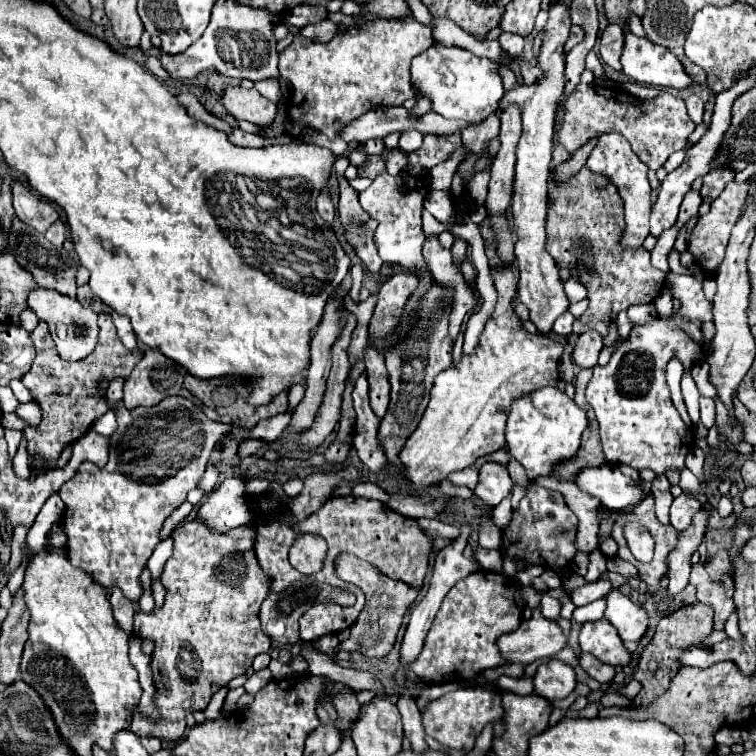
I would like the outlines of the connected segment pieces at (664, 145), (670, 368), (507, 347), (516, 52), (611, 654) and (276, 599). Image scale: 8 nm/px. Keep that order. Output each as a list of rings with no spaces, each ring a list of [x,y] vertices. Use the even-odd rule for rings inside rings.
[[[579,83],[571,95],[559,97],[557,105],[565,107],[563,121],[555,123],[555,135],[553,141],[557,141],[563,149],[573,153],[583,143],[587,143],[591,137],[597,137],[601,133],[621,133],[633,147],[635,155],[649,167],[659,169],[667,161],[667,157],[673,151],[685,149],[689,135],[695,131],[695,123],[689,119],[685,101],[663,91],[655,99],[641,101],[633,97],[631,93],[619,91],[609,85],[585,85]],[[649,127],[655,129],[659,135],[649,135]]]
[[[671,357],[671,361],[667,363],[667,383],[669,383],[671,395],[673,395],[673,403],[675,403],[677,411],[679,411],[679,415],[685,419],[687,427],[691,429],[693,423],[691,423],[689,415],[687,415],[687,409],[685,409],[685,403],[683,403],[683,397],[681,397],[681,387],[679,387],[681,375],[683,375],[683,363],[677,357]]]
[[[503,267],[499,271],[491,271],[495,279],[495,287],[499,293],[495,313],[487,321],[483,329],[481,343],[471,357],[463,357],[459,365],[451,365],[447,371],[439,373],[435,379],[435,385],[431,389],[431,401],[421,417],[419,427],[413,431],[413,435],[407,439],[403,451],[399,453],[405,469],[407,469],[407,479],[413,483],[409,491],[421,493],[423,487],[435,485],[443,481],[451,471],[461,471],[475,463],[479,457],[485,457],[493,451],[503,449],[505,443],[505,423],[509,415],[509,405],[511,401],[525,391],[539,389],[543,385],[557,385],[559,381],[559,359],[563,353],[563,343],[549,339],[545,335],[531,335],[523,331],[519,325],[519,317],[515,315],[511,307],[511,299],[515,297],[515,285],[517,285],[517,267]]]
[[[501,33],[499,37],[499,43],[501,43],[501,49],[513,53],[513,59],[517,59],[521,53],[523,53],[523,37],[515,35],[515,33]]]
[[[607,619],[583,623],[579,645],[583,653],[591,653],[609,665],[627,665],[631,659],[629,651],[621,645],[617,631],[613,629],[613,625],[609,625]]]
[[[309,577],[301,579],[301,585],[299,587],[289,587],[281,593],[269,593],[267,599],[263,601],[261,605],[261,625],[263,625],[263,631],[273,639],[273,641],[279,641],[279,643],[297,643],[299,641],[299,627],[297,627],[297,621],[299,617],[315,603],[321,603],[325,599],[331,599],[339,605],[353,605],[355,597],[351,591],[343,591],[339,587],[329,587],[327,583],[319,583],[319,581],[313,581]]]

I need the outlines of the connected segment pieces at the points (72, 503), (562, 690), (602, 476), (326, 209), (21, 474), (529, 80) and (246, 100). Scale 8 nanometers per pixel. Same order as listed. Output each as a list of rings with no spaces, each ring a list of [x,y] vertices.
[[[171,395],[153,407],[135,407],[127,409],[123,401],[111,405],[117,417],[117,431],[109,441],[109,461],[103,469],[93,463],[83,463],[75,477],[71,477],[61,487],[61,499],[65,503],[63,513],[63,531],[67,535],[67,555],[69,562],[89,571],[97,583],[106,588],[119,587],[129,601],[139,601],[143,595],[143,585],[139,575],[145,571],[147,559],[153,549],[163,541],[161,529],[165,519],[185,501],[187,493],[197,487],[197,481],[203,477],[209,455],[221,435],[229,433],[233,425],[211,421],[199,405],[187,397]]]
[[[551,659],[549,663],[539,665],[537,673],[533,675],[535,693],[549,701],[565,699],[575,689],[575,683],[575,671],[559,659]]]
[[[617,465],[581,469],[575,475],[575,483],[609,509],[633,507],[643,499],[641,485],[635,485],[627,475],[623,475]]]
[[[321,193],[319,199],[317,199],[317,213],[323,217],[325,223],[333,223],[335,219],[335,207],[333,207],[333,201],[329,197],[329,193]]]
[[[21,439],[21,445],[19,445],[19,451],[13,459],[13,471],[19,479],[29,479],[31,471],[29,471],[29,465],[27,465],[27,453],[25,453],[25,439]]]
[[[519,67],[521,69],[521,77],[523,77],[523,83],[527,83],[527,85],[533,85],[533,81],[539,81],[539,77],[541,77],[541,69],[539,67]]]
[[[227,87],[221,97],[227,113],[231,113],[237,121],[251,121],[257,125],[269,125],[275,119],[277,107],[263,95],[249,95],[241,91],[241,87]]]

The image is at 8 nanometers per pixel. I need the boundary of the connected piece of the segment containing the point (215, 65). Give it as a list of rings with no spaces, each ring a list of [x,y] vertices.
[[[207,27],[205,33],[203,33],[203,37],[199,41],[195,41],[183,53],[169,55],[169,53],[159,51],[159,59],[161,59],[163,69],[173,79],[193,79],[195,75],[199,75],[205,69],[217,69],[223,75],[237,77],[237,67],[233,63],[225,61],[221,55],[217,55],[217,51],[215,51],[215,39],[211,43],[211,35],[209,33],[211,31]]]

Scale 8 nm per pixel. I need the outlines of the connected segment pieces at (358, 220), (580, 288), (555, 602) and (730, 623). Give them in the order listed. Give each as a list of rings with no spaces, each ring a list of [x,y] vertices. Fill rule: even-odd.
[[[339,177],[339,217],[341,217],[341,223],[343,227],[347,225],[361,225],[363,221],[367,221],[367,213],[361,209],[359,205],[359,199],[357,199],[357,193],[349,187],[347,179],[345,177]]]
[[[571,277],[571,279],[565,281],[565,295],[567,295],[567,299],[571,303],[577,303],[577,301],[581,301],[581,299],[587,297],[587,287],[579,279]]]
[[[543,595],[543,599],[541,599],[541,613],[543,613],[549,621],[557,621],[557,619],[559,619],[559,613],[561,613],[561,599]]]
[[[733,613],[733,615],[727,619],[725,631],[727,631],[727,635],[729,635],[731,639],[735,639],[735,641],[741,641],[741,639],[743,639],[743,633],[741,633],[739,627],[737,627],[737,613]]]

